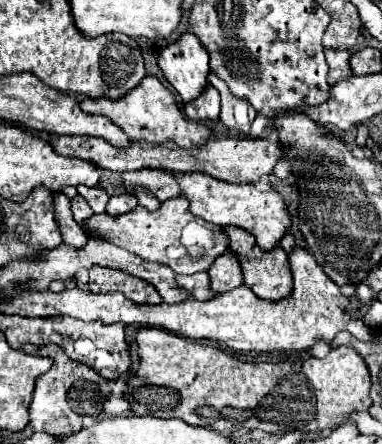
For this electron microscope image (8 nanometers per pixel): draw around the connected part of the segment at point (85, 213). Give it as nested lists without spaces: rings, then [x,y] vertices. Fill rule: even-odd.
[[[79,194],[75,198],[71,198],[71,210],[73,210],[73,216],[75,216],[77,222],[83,222],[83,218],[89,218],[93,214],[87,200],[83,196],[79,196]]]

